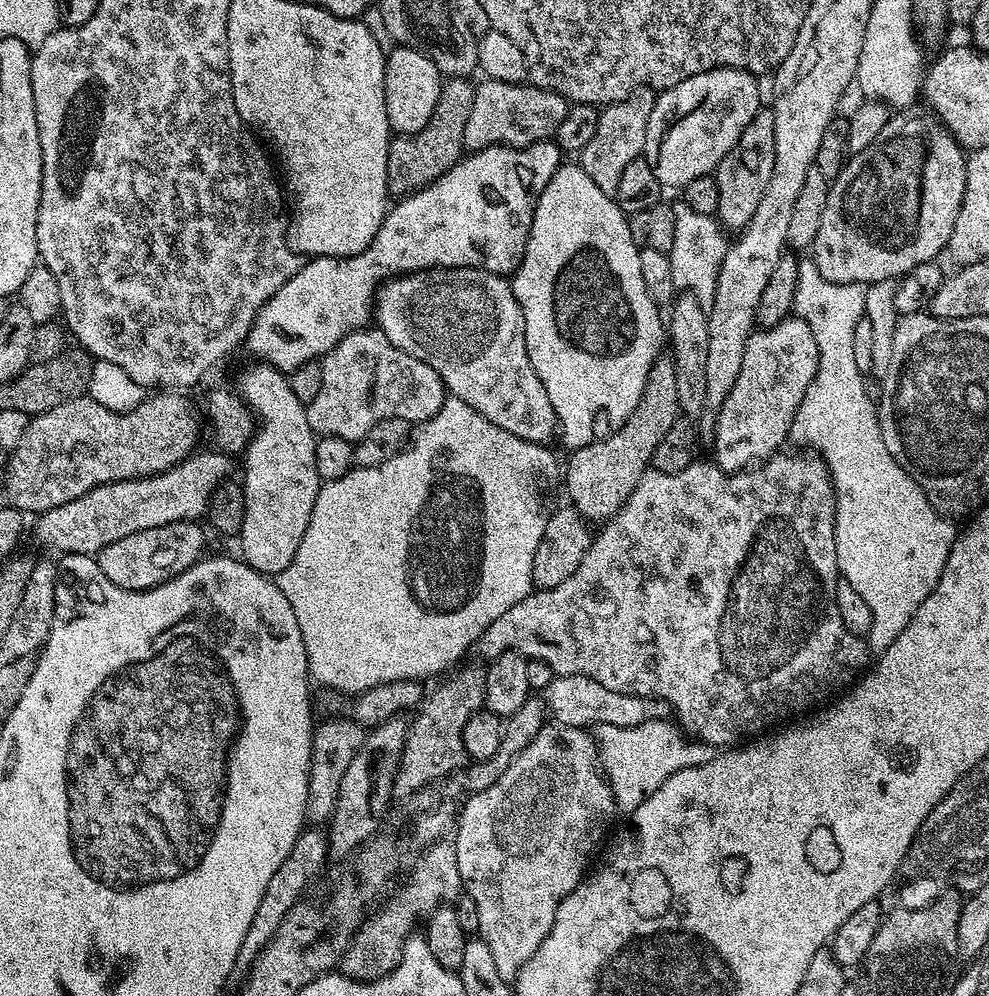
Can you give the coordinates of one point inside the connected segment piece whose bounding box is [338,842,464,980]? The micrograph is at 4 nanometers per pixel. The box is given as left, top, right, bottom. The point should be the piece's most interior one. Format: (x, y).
(378, 946)

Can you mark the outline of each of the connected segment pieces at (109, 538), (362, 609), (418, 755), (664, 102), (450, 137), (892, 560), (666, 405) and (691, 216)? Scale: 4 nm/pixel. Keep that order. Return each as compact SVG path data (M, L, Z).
M197 451L162 474L103 484L74 502L66 502L66 506L39 513L35 517L37 542L44 548L52 547L56 554L91 556L110 546L110 542L126 538L126 534L138 534L138 530L154 530L154 526L183 520L199 521L207 513L216 488L233 475L233 457L211 451Z
M451 398L445 399L442 410L438 410L432 420L423 421L417 428L420 429L411 433L405 448L394 458L373 468L353 470L342 478L321 483L314 510L310 514L310 526L306 526L306 534L302 534L302 542L290 566L275 577L276 585L282 594L286 594L286 602L290 602L294 609L294 618L298 618L298 630L302 630L302 642L308 655L308 671L317 685L325 684L338 692L359 694L395 680L422 682L426 676L439 677L465 659L463 656L470 652L494 618L506 614L514 602L522 602L522 598L533 591L534 550L538 550L546 519L540 484L536 481L541 445L526 442L502 430L502 426L494 426L494 422L482 418L478 410L470 410L466 402Z
M476 663L477 665L467 664L457 667L451 675L444 678L449 678L449 680L441 679L439 681L441 684L433 692L431 689L425 695L415 713L417 716L411 717L406 746L402 750L400 769L396 775L395 791L397 793L419 793L432 786L428 784L434 783L435 780L443 781L465 767L466 757L462 746L462 730L466 730L466 722L470 722L473 714L484 708L486 698L485 669L479 663Z
M715 68L702 74L694 74L694 78L678 82L678 86L665 88L655 97L649 125L646 126L643 159L650 162L658 182L665 189L683 189L690 182L694 182L694 178L709 175L728 153L730 146L738 142L742 130L750 126L754 114L758 114L762 107L760 88L756 85L756 80L757 77L745 68Z
M452 78L440 89L438 106L430 114L430 122L413 136L393 135L388 141L388 190L393 197L403 198L420 188L430 186L446 170L450 170L465 155L464 131L466 118L474 106L476 93L473 81L468 78Z
M811 258L800 260L794 312L806 322L806 326L810 326L814 342L818 342L818 370L794 414L790 436L828 463L836 491L836 549L840 575L854 586L854 590L858 590L858 594L862 594L862 598L866 598L866 606L870 606L872 611L873 629L879 630L884 624L885 641L890 642L906 630L918 606L922 606L934 586L938 586L958 532L953 521L938 515L934 506L930 506L918 482L910 478L894 454L886 450L886 442L882 442L877 405L873 397L872 400L868 397L865 373L860 372L854 363L854 326L865 319L866 306L865 285L835 284L818 274L818 266Z
M661 354L650 366L650 374L646 378L646 386L642 390L642 398L638 406L630 414L630 418L621 428L615 429L605 440L593 439L591 444L575 449L568 460L568 469L564 472L564 480L568 483L568 496L577 512L589 522L607 522L634 494L634 486L638 486L638 478L652 463L654 450L658 450L658 442L666 438L666 430L674 426L676 419L682 416L678 402L678 389L674 375L674 362L671 355Z
M682 198L673 201L671 208L674 210L674 239L667 256L672 266L673 284L675 289L698 297L707 310L712 307L728 238L725 238L725 231L715 217L691 209Z

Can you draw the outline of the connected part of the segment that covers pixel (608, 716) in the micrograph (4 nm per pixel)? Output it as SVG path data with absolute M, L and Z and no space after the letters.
M582 674L569 676L553 675L548 688L543 689L542 699L546 705L546 712L552 716L557 725L565 728L591 729L598 724L610 726L638 726L647 720L658 720L669 715L670 709L665 700L651 700L645 696L631 696L618 694L614 690L606 690L602 682L594 682L594 678Z

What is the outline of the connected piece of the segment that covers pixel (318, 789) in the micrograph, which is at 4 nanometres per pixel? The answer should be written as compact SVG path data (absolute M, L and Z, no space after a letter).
M347 715L336 716L333 720L324 720L315 725L312 734L312 757L308 771L308 789L306 790L305 817L313 825L320 826L331 820L334 802L338 802L338 789L342 787L342 778L346 775L354 754L362 750L366 735L365 725Z

